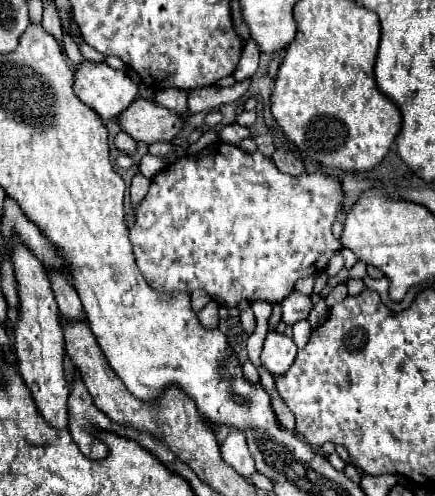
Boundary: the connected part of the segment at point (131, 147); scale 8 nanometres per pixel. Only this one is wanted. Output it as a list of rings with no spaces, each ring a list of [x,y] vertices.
[[[121,131],[117,137],[115,137],[115,147],[127,155],[133,155],[135,153],[135,139],[129,137],[125,131]]]

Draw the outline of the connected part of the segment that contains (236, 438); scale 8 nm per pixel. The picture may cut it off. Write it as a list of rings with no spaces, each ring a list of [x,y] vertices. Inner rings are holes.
[[[231,431],[227,435],[227,439],[221,443],[221,457],[243,477],[251,477],[253,473],[257,473],[255,461],[247,447],[247,439],[241,431]]]

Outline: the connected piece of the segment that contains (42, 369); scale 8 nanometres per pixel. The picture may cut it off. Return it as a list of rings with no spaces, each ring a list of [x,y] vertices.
[[[13,237],[13,251],[11,261],[19,285],[19,309],[17,309],[17,321],[13,327],[13,351],[17,359],[17,371],[23,377],[25,385],[29,387],[33,401],[43,415],[43,419],[57,429],[65,429],[69,425],[69,411],[67,411],[67,395],[69,385],[63,373],[63,331],[59,325],[59,307],[55,303],[47,271],[43,269],[41,261],[19,241],[19,237]]]

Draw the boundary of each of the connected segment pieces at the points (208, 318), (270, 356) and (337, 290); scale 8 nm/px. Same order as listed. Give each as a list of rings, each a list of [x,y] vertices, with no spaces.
[[[213,301],[213,303],[207,303],[207,305],[201,309],[199,319],[201,319],[201,323],[203,323],[205,327],[211,327],[211,329],[217,327],[217,323],[219,323],[217,309],[219,309],[219,305],[215,305],[215,301]]]
[[[271,331],[265,339],[265,347],[261,351],[261,363],[275,377],[283,375],[297,357],[297,345],[289,335]]]
[[[341,283],[329,291],[329,295],[325,297],[325,303],[327,303],[327,307],[333,307],[337,301],[343,301],[345,297],[347,297],[347,287]]]

